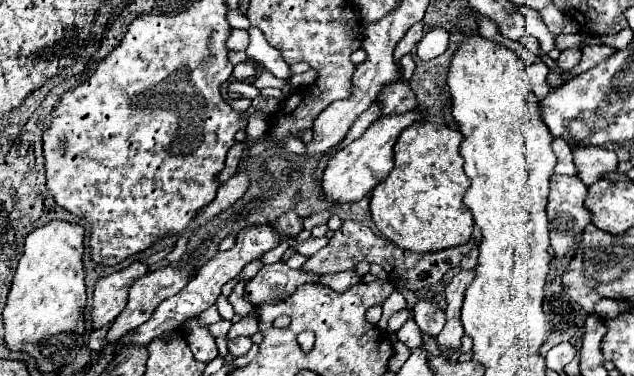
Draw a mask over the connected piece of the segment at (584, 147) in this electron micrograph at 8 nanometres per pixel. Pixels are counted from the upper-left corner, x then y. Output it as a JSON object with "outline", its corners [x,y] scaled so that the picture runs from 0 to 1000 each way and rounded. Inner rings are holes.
{"outline":[[[902,383],[902,410],[905,410],[905,441],[912,452],[912,473],[931,495],[943,468],[956,457],[968,457],[975,420],[965,399],[943,394],[934,383]]]}

